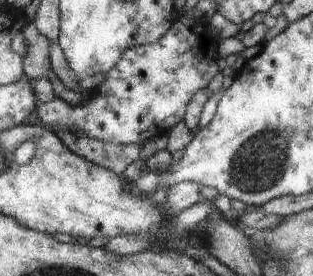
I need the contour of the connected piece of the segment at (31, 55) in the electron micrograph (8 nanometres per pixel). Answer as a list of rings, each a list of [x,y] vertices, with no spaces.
[[[33,21],[27,22],[28,27],[25,30],[26,42],[28,43],[28,53],[24,62],[24,77],[29,81],[35,81],[46,77],[51,71],[49,63],[49,42],[50,40],[37,31]]]

